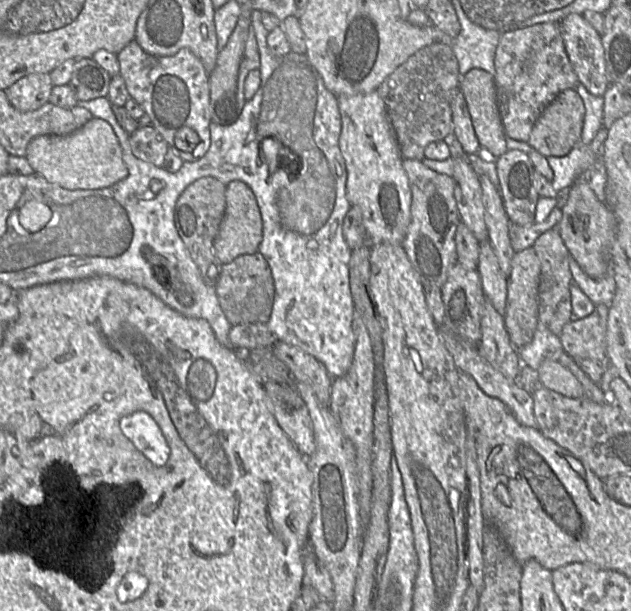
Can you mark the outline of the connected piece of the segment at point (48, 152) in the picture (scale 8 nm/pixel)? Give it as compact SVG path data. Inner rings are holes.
M97 117L71 134L34 138L27 146L25 157L35 173L69 190L107 188L128 175L122 148L112 126Z

